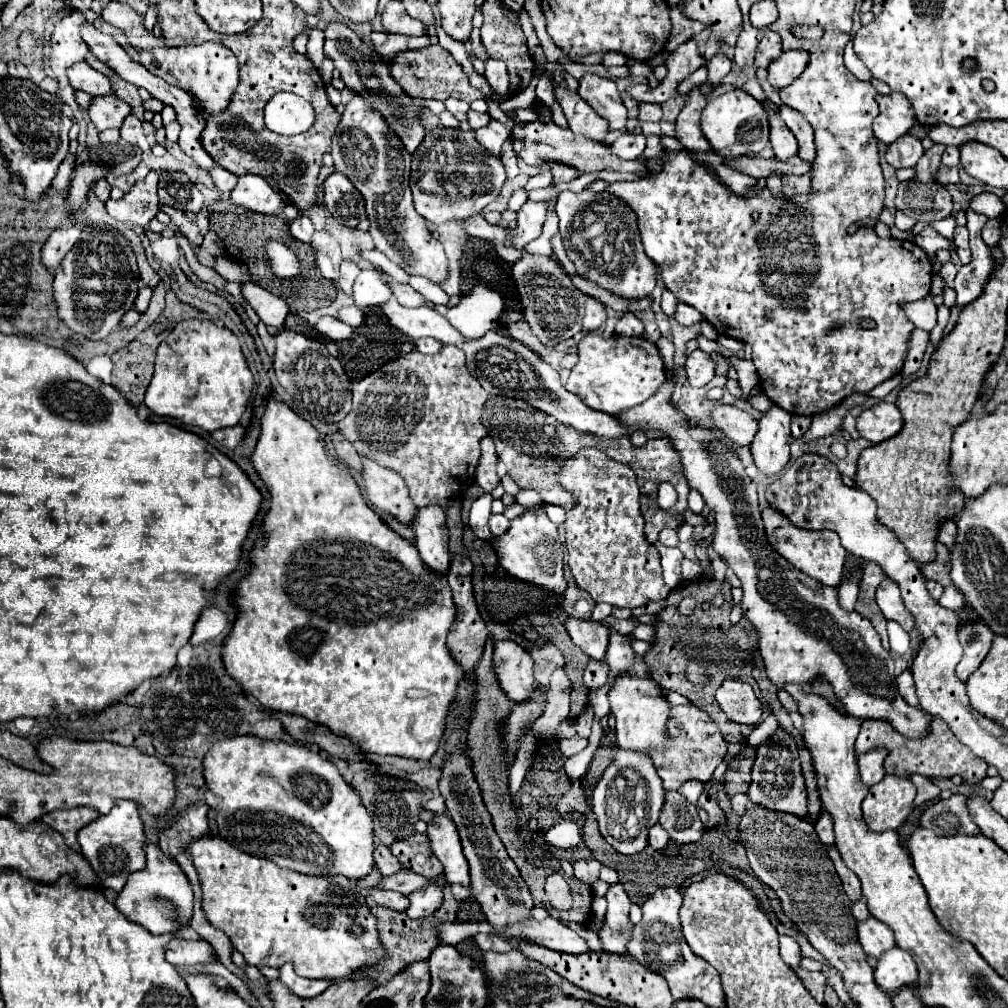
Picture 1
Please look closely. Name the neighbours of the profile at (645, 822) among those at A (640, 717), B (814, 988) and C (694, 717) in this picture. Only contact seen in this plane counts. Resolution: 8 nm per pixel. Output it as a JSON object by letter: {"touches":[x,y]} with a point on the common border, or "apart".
{"A":{"touches":[632,749]},"B":"apart","C":{"touches":[657,772]}}

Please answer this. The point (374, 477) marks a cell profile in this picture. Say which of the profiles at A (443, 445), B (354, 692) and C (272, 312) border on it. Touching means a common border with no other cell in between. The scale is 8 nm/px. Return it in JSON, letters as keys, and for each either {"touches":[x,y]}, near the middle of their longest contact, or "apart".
{"A":{"touches":[398,474]},"B":{"touches":[368,502]},"C":"apart"}

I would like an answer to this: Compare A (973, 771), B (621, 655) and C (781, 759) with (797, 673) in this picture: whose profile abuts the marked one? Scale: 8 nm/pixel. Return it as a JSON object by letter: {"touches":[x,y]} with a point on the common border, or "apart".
{"A":{"touches":[897,731]},"B":"apart","C":"apart"}

